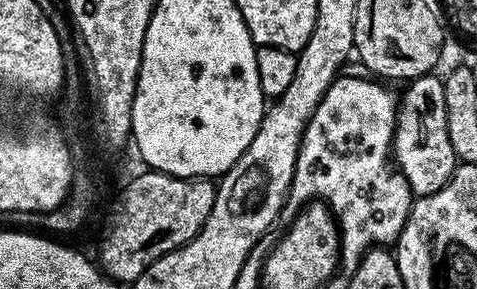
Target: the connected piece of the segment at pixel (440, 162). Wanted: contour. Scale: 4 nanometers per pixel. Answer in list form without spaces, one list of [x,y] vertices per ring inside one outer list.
[[[438,74],[417,76],[405,85],[406,93],[400,96],[399,117],[418,117],[407,132],[405,123],[400,122],[394,127],[392,160],[400,169],[401,176],[406,179],[415,197],[436,194],[436,190],[440,190],[452,178],[454,169],[460,163],[458,155],[452,150],[452,142],[448,142],[448,120],[444,114],[442,81],[443,77]]]

